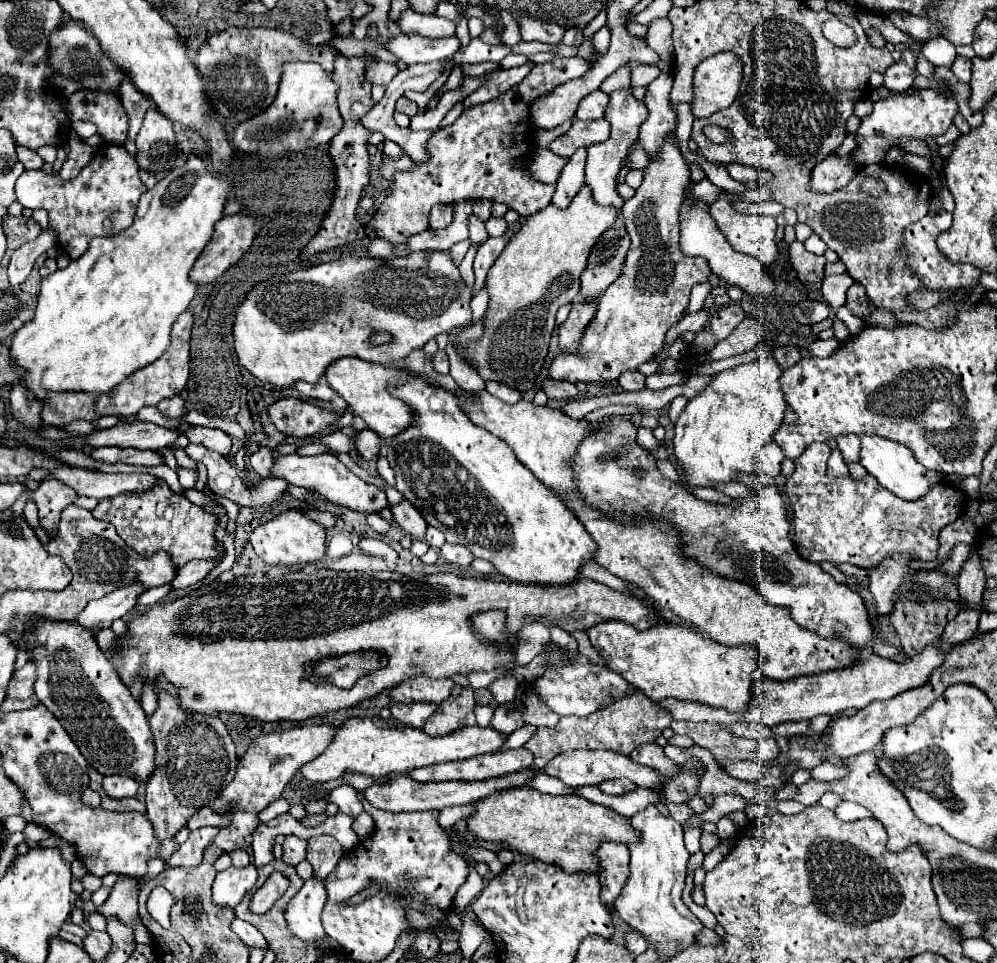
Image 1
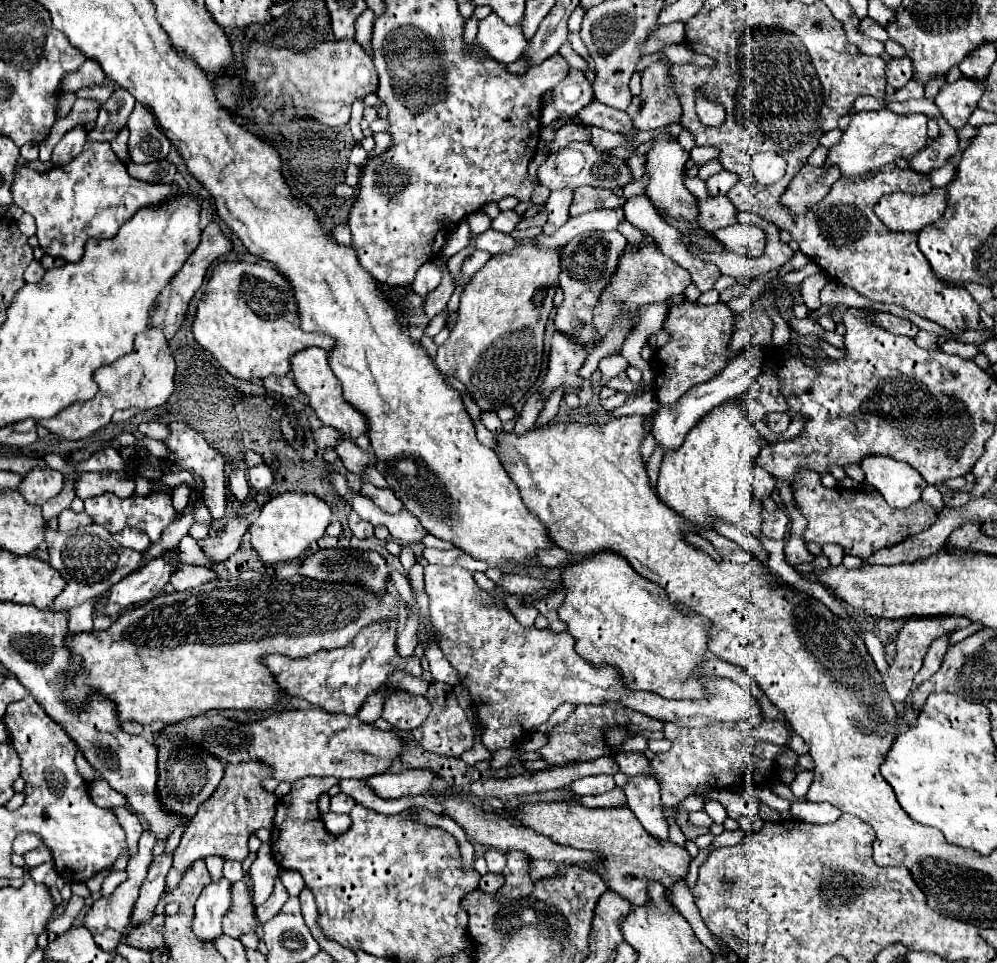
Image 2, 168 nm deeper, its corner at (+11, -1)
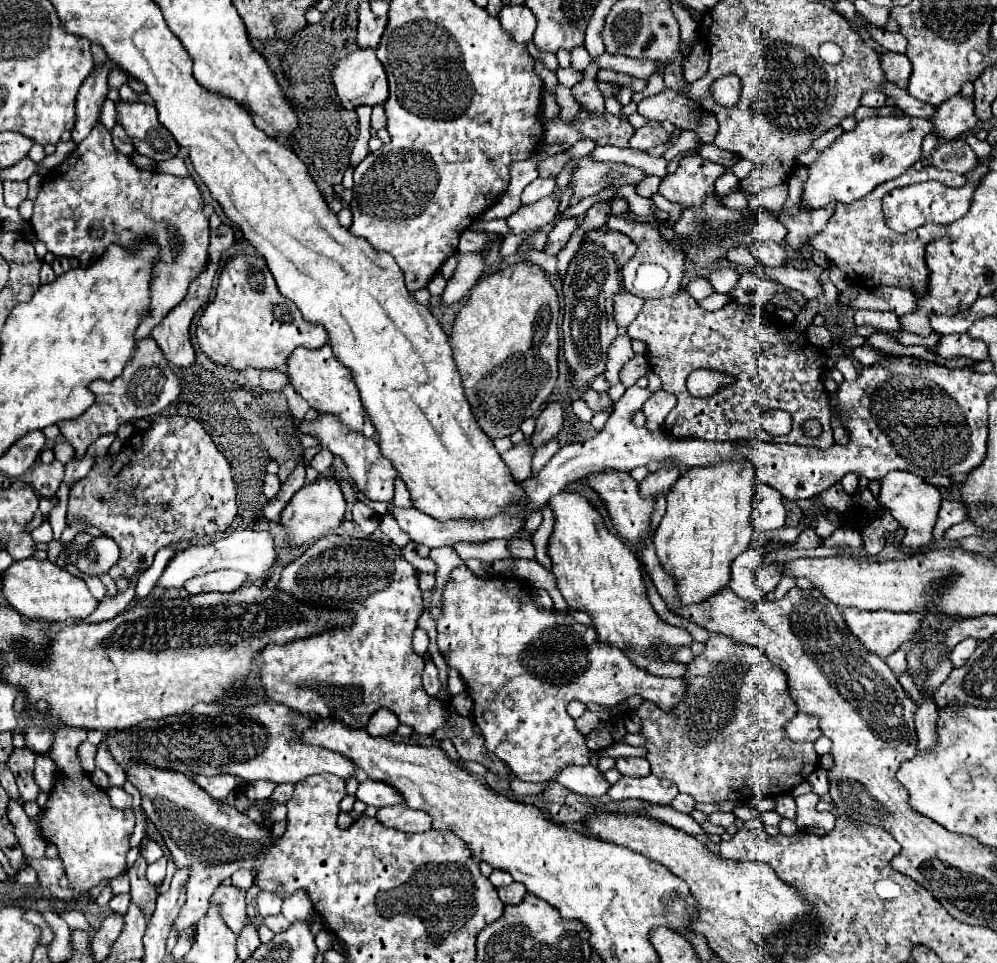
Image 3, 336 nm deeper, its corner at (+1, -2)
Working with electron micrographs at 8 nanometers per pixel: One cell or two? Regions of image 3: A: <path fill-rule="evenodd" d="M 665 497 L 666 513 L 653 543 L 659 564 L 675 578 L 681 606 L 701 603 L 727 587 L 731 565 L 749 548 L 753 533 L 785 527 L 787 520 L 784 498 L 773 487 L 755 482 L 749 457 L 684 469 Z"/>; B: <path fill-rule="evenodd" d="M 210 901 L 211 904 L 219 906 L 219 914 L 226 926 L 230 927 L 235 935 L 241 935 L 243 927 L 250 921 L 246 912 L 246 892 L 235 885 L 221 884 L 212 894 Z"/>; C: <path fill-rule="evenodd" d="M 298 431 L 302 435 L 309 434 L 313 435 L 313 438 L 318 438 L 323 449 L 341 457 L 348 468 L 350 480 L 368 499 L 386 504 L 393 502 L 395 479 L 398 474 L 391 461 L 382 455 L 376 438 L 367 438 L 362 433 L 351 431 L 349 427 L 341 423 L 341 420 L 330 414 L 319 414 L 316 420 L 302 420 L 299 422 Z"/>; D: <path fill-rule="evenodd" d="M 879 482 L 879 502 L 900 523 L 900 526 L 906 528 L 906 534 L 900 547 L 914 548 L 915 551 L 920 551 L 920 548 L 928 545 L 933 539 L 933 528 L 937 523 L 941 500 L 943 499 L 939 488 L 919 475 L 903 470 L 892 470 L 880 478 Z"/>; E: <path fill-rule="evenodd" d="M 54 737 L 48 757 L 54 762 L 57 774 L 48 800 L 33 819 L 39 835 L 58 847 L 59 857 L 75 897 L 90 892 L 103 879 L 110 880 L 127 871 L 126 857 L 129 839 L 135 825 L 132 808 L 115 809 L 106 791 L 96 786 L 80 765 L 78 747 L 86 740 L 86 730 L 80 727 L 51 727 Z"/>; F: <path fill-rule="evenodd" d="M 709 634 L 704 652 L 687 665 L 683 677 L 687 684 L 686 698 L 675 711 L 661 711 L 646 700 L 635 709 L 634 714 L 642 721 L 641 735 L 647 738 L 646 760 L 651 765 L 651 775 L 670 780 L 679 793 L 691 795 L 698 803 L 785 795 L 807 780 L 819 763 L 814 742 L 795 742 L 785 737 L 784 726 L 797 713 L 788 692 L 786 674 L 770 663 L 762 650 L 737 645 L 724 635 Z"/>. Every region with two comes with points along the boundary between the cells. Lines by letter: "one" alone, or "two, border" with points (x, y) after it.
A: two, border (756, 483), (754, 485), (752, 510), (750, 512), (750, 525), (754, 531)
B: one
C: one
D: one
E: one
F: one

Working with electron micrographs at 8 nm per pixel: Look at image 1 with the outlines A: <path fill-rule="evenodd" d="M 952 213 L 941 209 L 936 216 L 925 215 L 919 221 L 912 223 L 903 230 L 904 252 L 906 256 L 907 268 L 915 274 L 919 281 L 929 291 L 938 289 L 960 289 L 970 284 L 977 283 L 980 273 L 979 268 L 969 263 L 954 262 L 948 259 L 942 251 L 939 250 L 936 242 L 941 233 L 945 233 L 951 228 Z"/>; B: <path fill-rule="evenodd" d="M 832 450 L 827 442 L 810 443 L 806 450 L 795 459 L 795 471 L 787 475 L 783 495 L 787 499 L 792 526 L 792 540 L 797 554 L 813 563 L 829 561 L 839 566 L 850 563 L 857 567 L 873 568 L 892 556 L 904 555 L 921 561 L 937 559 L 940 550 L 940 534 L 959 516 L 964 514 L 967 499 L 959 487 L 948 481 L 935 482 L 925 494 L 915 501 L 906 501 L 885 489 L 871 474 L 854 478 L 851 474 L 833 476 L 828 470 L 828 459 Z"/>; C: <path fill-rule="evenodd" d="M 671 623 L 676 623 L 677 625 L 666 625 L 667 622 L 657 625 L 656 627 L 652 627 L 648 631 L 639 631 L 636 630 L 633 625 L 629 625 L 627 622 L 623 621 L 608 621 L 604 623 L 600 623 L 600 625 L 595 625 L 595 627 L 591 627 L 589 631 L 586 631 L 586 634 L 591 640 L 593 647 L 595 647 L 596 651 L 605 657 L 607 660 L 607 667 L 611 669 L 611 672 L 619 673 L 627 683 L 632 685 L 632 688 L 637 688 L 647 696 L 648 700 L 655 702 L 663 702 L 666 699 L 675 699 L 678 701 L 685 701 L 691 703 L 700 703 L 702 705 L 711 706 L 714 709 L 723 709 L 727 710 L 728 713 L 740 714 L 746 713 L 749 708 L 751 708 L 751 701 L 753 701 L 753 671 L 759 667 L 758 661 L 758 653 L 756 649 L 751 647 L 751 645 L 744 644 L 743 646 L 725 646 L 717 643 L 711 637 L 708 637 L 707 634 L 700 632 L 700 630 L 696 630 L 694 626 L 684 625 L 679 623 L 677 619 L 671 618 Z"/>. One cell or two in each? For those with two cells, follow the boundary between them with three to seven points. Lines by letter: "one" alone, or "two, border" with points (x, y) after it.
A: one
B: one
C: one

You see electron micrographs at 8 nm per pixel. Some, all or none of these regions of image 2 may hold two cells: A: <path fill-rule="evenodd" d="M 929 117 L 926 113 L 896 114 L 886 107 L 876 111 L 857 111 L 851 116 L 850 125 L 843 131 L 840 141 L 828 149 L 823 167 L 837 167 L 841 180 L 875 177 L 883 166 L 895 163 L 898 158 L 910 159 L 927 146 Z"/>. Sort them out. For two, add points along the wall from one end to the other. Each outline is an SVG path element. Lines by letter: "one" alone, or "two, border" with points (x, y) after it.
A: one

